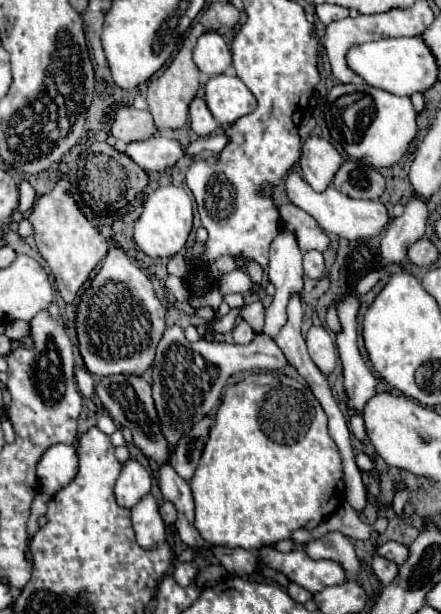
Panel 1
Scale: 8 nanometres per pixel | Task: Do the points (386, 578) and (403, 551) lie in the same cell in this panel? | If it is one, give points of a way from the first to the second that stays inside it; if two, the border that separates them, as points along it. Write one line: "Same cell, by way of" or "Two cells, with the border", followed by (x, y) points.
Two cells, with the border (377, 555), (384, 556), (385, 558), (392, 560), (393, 562), (395, 562), (395, 564), (398, 564), (399, 566)

